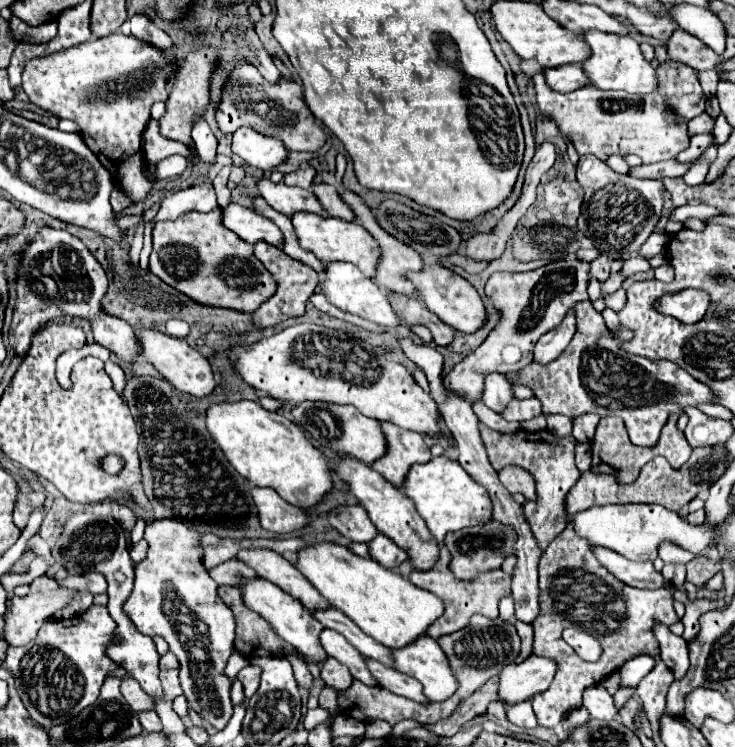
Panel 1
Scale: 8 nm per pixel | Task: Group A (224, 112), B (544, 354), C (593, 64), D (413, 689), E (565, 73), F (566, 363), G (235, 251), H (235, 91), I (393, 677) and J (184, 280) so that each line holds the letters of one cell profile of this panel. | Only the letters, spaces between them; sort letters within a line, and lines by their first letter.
A H
B
C
D I
E
F
G J

